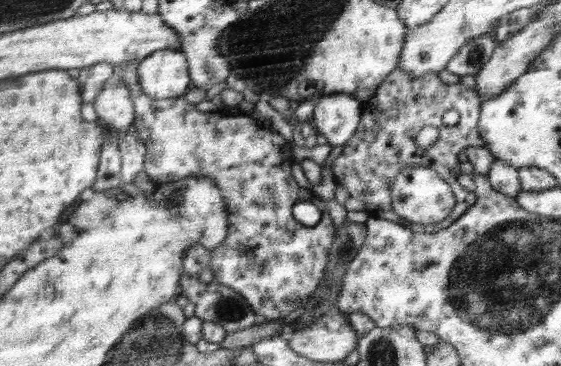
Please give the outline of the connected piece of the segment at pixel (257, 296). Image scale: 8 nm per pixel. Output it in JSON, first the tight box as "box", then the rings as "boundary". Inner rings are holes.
{"box":[135,96,335,321],"boundary":[[[186,96],[175,99],[177,109],[173,109],[173,99],[160,100],[163,109],[155,107],[155,111],[147,111],[147,115],[137,115],[135,127],[147,145],[146,173],[155,181],[157,193],[161,194],[177,188],[179,181],[189,179],[189,176],[213,177],[211,181],[223,193],[229,220],[225,241],[217,249],[209,250],[212,253],[209,265],[213,282],[238,291],[253,311],[263,315],[267,321],[285,318],[309,300],[324,281],[329,248],[335,237],[333,209],[329,209],[329,205],[315,191],[301,188],[297,173],[293,173],[293,169],[297,169],[297,157],[293,157],[294,141],[289,141],[289,137],[282,137],[277,129],[269,129],[269,125],[262,125],[258,117],[247,115],[244,111],[230,113],[218,109],[203,112],[197,110],[197,104],[187,100]],[[300,201],[312,202],[321,211],[321,221],[317,225],[305,227],[293,218],[293,205]]]}

